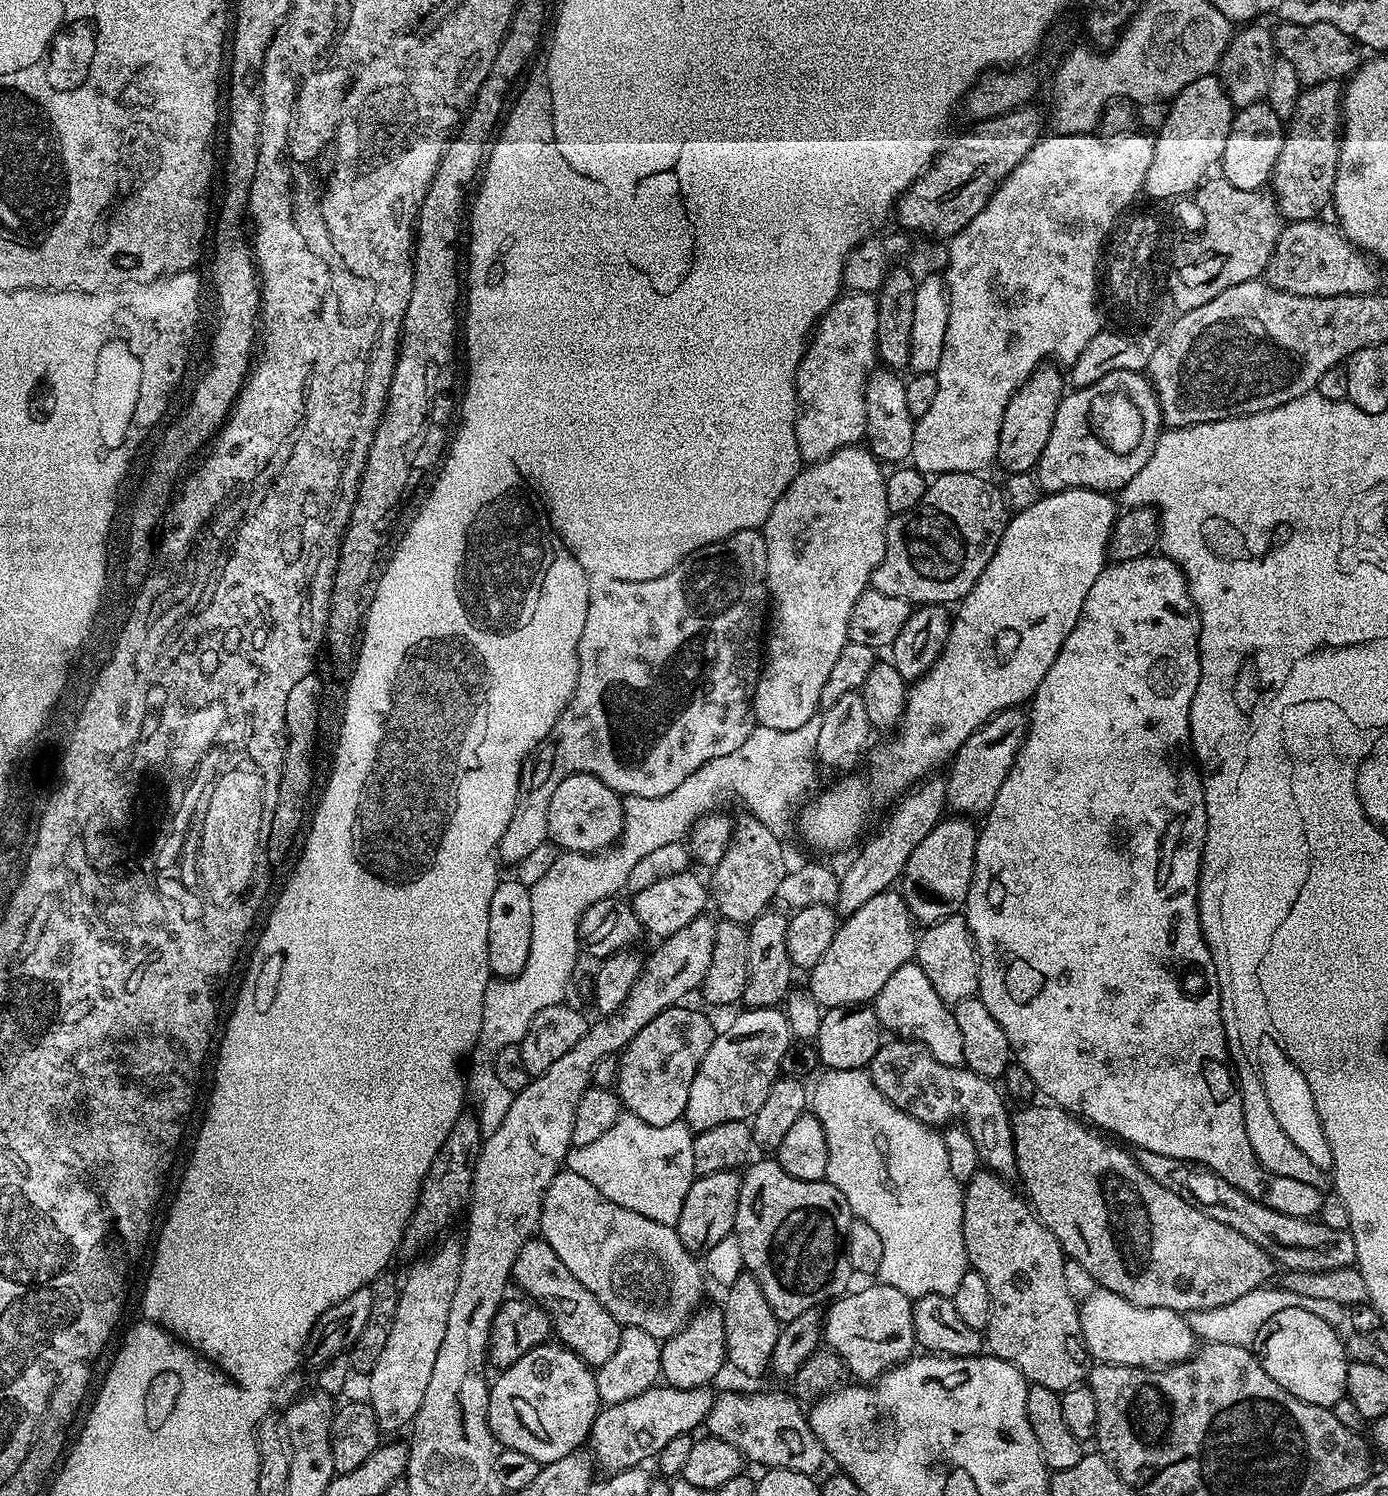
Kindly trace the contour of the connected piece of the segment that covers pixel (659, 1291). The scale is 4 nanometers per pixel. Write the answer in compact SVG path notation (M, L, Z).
M561 1170L544 1187L544 1197L540 1203L540 1222L538 1228L541 1233L544 1231L542 1239L553 1248L563 1265L566 1266L567 1270L570 1270L570 1274L574 1278L578 1278L578 1282L582 1282L582 1286L586 1286L586 1290L593 1292L598 1298L598 1302L602 1302L602 1306L606 1306L606 1310L622 1326L641 1328L646 1330L646 1334L650 1334L655 1340L663 1342L671 1338L678 1329L687 1324L688 1317L697 1311L698 1305L701 1303L701 1301L699 1302L700 1295L704 1292L704 1284L706 1285L705 1273L702 1271L697 1257L688 1252L686 1246L682 1246L675 1227L670 1224L659 1224L642 1214L634 1214L634 1210L626 1210L622 1206L610 1202L610 1198L606 1198L594 1186L590 1186L590 1182L586 1182L586 1178L582 1178L582 1174L574 1174L567 1170Z

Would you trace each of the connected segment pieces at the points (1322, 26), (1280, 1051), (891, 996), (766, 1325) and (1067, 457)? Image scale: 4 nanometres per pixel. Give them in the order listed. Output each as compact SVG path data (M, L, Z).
M1280 22L1277 25L1274 28L1274 39L1279 59L1290 62L1290 66L1294 66L1294 74L1298 74L1301 85L1311 86L1327 80L1351 77L1362 63L1361 45L1352 41L1346 34L1342 34L1338 26L1330 26L1326 22L1317 24Z
M1266 1036L1259 1043L1258 1068L1263 1090L1266 1091L1266 1098L1269 1099L1270 1110L1273 1111L1274 1118L1281 1123L1282 1130L1289 1135L1290 1142L1306 1154L1306 1158L1309 1158L1314 1166L1318 1166L1325 1172L1331 1171L1333 1151L1330 1150L1329 1140L1325 1136L1325 1131L1322 1130L1321 1118L1314 1105L1314 1096L1310 1091L1310 1086L1307 1085L1306 1078L1284 1052L1284 1048L1275 1037Z
M909 962L894 971L893 976L878 990L874 1007L881 1029L888 1031L889 1028L892 1034L914 1034L915 1039L925 1044L940 1061L957 1066L964 1064L962 1033L958 1031L958 1022L954 1022L951 1007L938 998L938 994L934 994L934 986L930 986L930 978L926 978L919 964Z
M745 1270L723 1293L724 1304L724 1351L729 1365L733 1364L744 1376L760 1376L769 1371L774 1348L780 1337L781 1321L776 1319L774 1310L762 1294L758 1278Z
M1143 371L1112 372L1086 388L1069 391L1060 401L1046 450L1034 469L1041 493L1065 492L1071 488L1089 488L1091 492L1119 493L1121 488L1150 462L1150 454L1162 431L1160 403L1152 381Z

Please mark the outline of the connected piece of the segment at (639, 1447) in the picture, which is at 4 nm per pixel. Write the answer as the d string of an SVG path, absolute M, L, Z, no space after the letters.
M657 1386L638 1394L638 1398L601 1407L590 1437L590 1445L592 1444L590 1452L595 1463L597 1460L605 1468L605 1473L615 1474L627 1468L641 1467L647 1456L659 1457L666 1442L678 1438L678 1434L683 1432L695 1433L695 1428L699 1424L701 1427L707 1421L714 1399L712 1390L708 1386L703 1388Z

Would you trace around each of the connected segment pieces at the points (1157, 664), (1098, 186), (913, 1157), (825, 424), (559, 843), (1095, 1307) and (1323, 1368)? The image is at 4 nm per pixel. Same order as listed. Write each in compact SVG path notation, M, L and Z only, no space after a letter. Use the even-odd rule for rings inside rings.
M1149 554L1142 558L1127 560L1121 564L1109 563L1104 571L1098 574L1098 578L1094 578L1094 586L1090 586L1090 594L1086 594L1086 602L1082 606L1082 614L1078 618L1074 630L1070 630L1066 642L1062 642L1062 650L1058 650L1058 658L1054 658L1054 666L1050 666L1050 670L1046 670L1046 678L1042 678L1042 686L1038 686L1038 690L1031 698L1032 712L1030 711L1030 723L1028 734L1024 737L1024 745L1020 747L1020 753L1016 755L1016 761L1012 763L1006 774L1006 782L1002 782L1002 790L998 790L998 798L994 798L994 802L988 807L988 811L982 820L984 828L982 824L976 837L976 853L972 859L972 881L968 891L968 900L965 902L962 912L967 919L968 928L972 931L976 954L980 961L978 998L986 1006L986 1010L990 1010L990 1014L994 1014L994 1022L998 1022L998 1026L1002 1026L1008 1043L1012 1046L1015 1063L1021 1064L1026 1070L1026 1074L1030 1074L1030 1078L1034 1078L1037 1089L1041 1093L1045 1092L1052 1099L1049 1101L1055 1107L1062 1108L1069 1114L1079 1114L1089 1125L1095 1126L1113 1137L1121 1136L1121 1138L1116 1138L1121 1141L1129 1140L1129 1142L1124 1142L1136 1148L1145 1148L1154 1154L1170 1154L1170 1158L1192 1160L1195 1164L1205 1164L1207 1168L1214 1170L1222 1178L1226 1178L1226 1182L1230 1182L1230 1186L1242 1190L1254 1200L1263 1201L1275 1212L1281 1212L1287 1216L1316 1218L1321 1215L1320 1207L1324 1204L1323 1191L1320 1188L1310 1186L1306 1182L1266 1178L1264 1168L1254 1154L1254 1146L1250 1146L1250 1138L1246 1138L1246 1122L1242 1118L1242 1098L1240 1097L1240 1089L1236 1082L1234 1069L1230 1063L1228 1039L1224 1033L1224 1023L1220 1013L1218 974L1214 962L1210 958L1207 939L1200 929L1200 859L1207 841L1206 812L1208 811L1208 805L1204 803L1204 781L1191 753L1192 735L1190 734L1190 706L1194 698L1194 690L1199 681L1200 612L1196 608L1196 603L1192 601L1192 595L1188 589L1188 579L1185 578L1184 571L1169 556L1163 554Z
M1129 131L1127 134L1085 134L1082 136L1045 135L1037 140L1032 147L1032 152L1025 160L1014 168L1012 173L996 187L995 194L974 214L970 221L959 234L947 241L948 265L942 271L944 287L948 293L948 321L946 322L946 342L942 346L942 362L936 367L936 393L928 404L928 409L919 414L914 430L914 446L911 452L911 463L919 472L925 474L939 474L944 472L974 472L979 473L984 467L995 461L998 450L998 430L1002 426L1002 414L1006 414L1006 406L1010 398L1030 378L1035 368L1045 363L1055 352L1060 352L1059 363L1070 366L1078 358L1078 353L1084 341L1096 328L1096 316L1093 315L1092 290L1093 271L1101 267L1102 253L1100 247L1109 239L1106 232L1109 221L1119 211L1121 205L1128 203L1129 197L1136 192L1140 184L1144 169L1149 166L1154 158L1154 140L1151 135L1139 136L1138 133Z
M831 1070L816 1084L810 1104L826 1130L828 1143L828 1183L843 1194L853 1217L864 1220L882 1238L879 1279L902 1290L910 1298L950 1296L958 1290L962 1274L969 1271L968 1251L964 1245L964 1194L962 1185L950 1174L946 1162L944 1137L929 1125L898 1110L874 1086L867 1071Z
M854 292L841 295L831 308L820 317L804 349L804 357L796 371L796 441L801 461L825 460L840 448L851 448L865 439L866 402L864 401L865 381L870 375L868 359L877 355L876 335L878 330L878 306L876 296L871 292Z
M585 772L566 776L550 798L547 835L557 849L593 854L602 852L620 839L623 829L624 805L620 793L596 776Z
M1102 1287L1095 1291L1089 1291L1079 1305L1082 1334L1093 1361L1135 1368L1159 1368L1179 1364L1193 1355L1198 1337L1181 1313L1169 1308L1140 1306Z
M1299 1307L1281 1310L1262 1326L1256 1338L1260 1365L1294 1398L1331 1408L1346 1394L1346 1370L1350 1363L1345 1341L1338 1333L1310 1310Z

